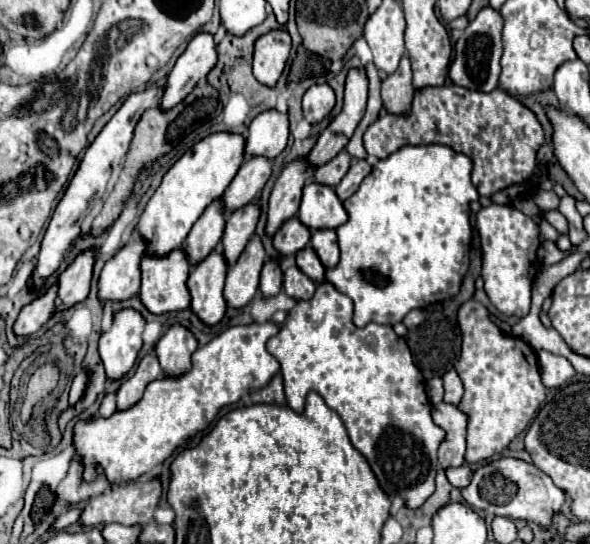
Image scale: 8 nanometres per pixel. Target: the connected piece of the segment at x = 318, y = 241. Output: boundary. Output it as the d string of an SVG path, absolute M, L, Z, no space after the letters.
M333 229L313 231L311 247L315 249L317 257L323 261L325 267L335 267L339 263L339 245L337 245L337 235Z

